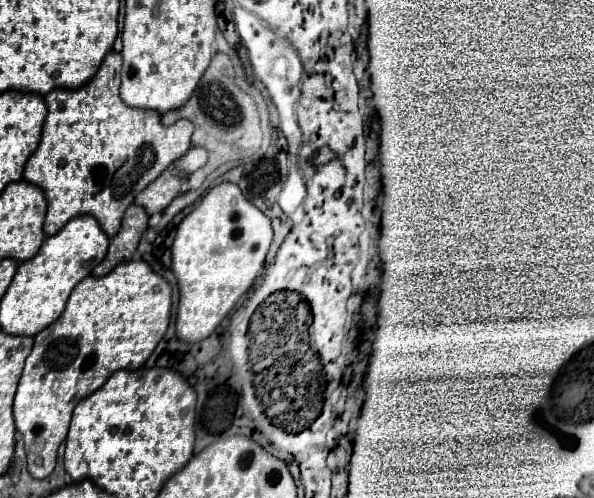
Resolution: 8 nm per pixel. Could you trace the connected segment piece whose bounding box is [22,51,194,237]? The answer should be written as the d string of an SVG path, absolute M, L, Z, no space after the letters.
M110 51L88 85L74 91L58 89L44 97L48 117L44 121L40 145L28 159L22 179L38 185L46 195L46 237L56 235L78 215L92 215L100 221L102 231L114 237L134 197L190 149L194 129L190 121L176 121L164 127L160 123L160 113L132 109L122 103L118 95L120 67L120 53Z

